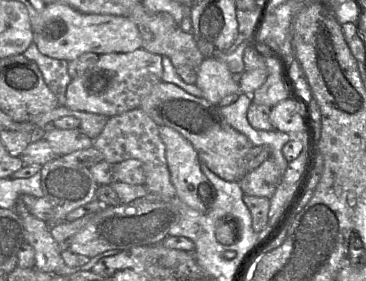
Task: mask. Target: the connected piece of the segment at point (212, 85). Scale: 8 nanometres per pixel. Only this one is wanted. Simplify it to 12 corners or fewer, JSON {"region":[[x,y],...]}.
{"region":[[215,56],[200,65],[196,85],[216,106],[240,93],[238,77]]}

